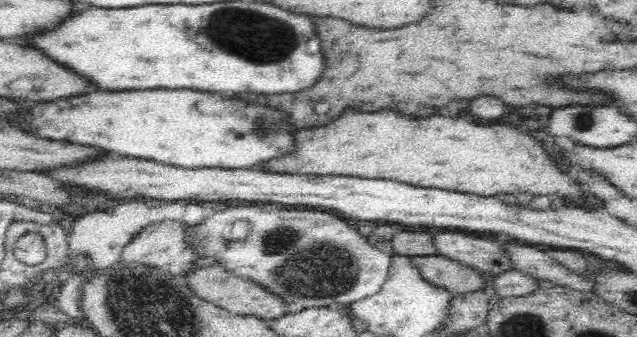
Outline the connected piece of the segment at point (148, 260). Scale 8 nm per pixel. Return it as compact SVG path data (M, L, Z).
M165 220L158 223L148 224L144 226L122 249L119 255L118 262L123 264L140 264L147 268L158 268L159 270L165 270L169 272L171 276L181 275L193 268L197 268L193 265L193 260L198 256L185 244L184 241L184 226L183 221Z

